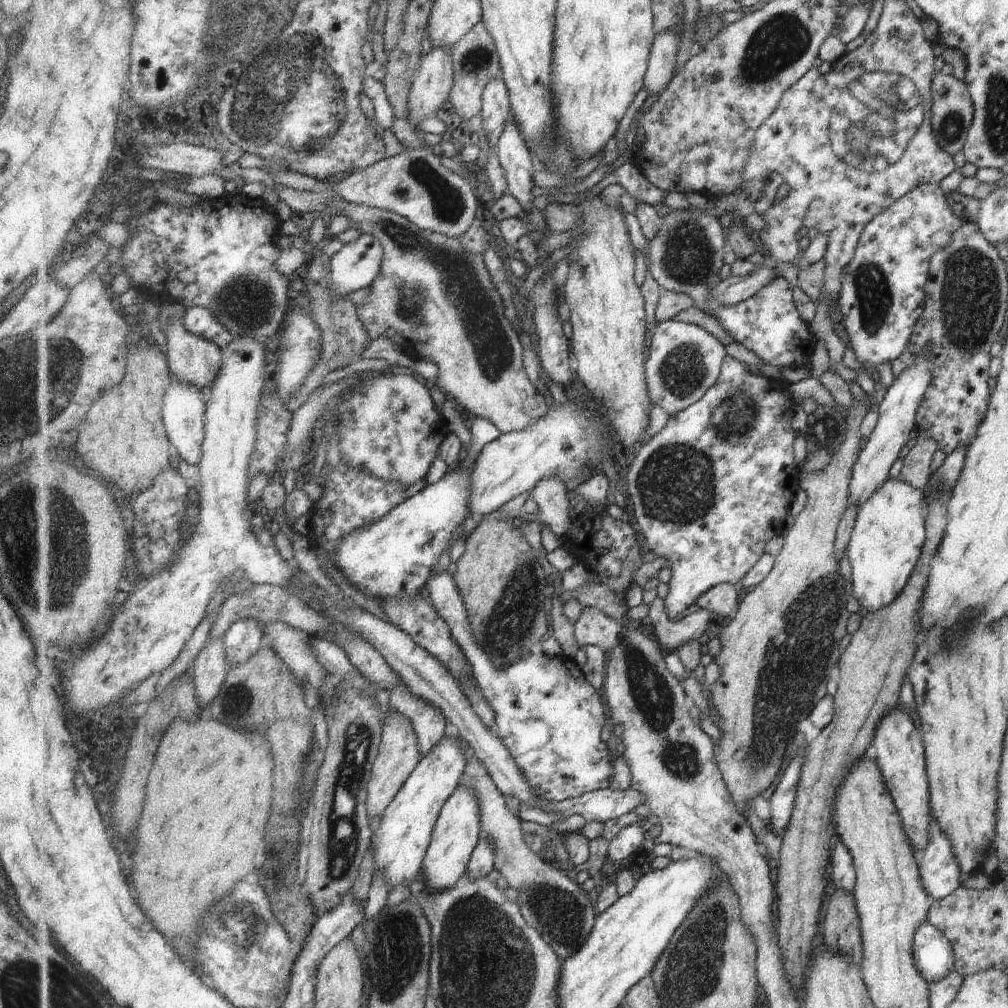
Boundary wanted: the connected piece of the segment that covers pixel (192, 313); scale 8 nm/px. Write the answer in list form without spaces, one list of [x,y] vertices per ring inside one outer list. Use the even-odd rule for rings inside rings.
[[[193,306],[187,308],[185,316],[185,328],[201,338],[207,338],[211,342],[215,342],[219,349],[227,348],[234,337],[229,328],[225,328],[221,324],[221,320],[213,314],[213,310],[205,308],[205,306]]]

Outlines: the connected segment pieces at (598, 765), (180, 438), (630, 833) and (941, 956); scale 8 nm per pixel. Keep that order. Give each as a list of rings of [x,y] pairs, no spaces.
[[[446,570],[431,572],[425,591],[441,619],[448,623],[455,642],[471,663],[481,692],[486,694],[489,705],[495,710],[499,726],[497,735],[539,797],[559,803],[610,788],[615,780],[614,764],[611,764],[606,742],[601,740],[601,728],[607,720],[605,704],[582,668],[565,655],[543,652],[529,654],[507,668],[495,668],[489,654],[479,648],[454,576]]]
[[[173,376],[170,388],[167,388],[163,398],[163,422],[168,431],[168,438],[172,442],[174,452],[184,459],[188,464],[199,465],[201,454],[203,454],[203,440],[205,440],[205,412],[207,393],[201,388],[183,384],[177,376]]]
[[[642,822],[622,828],[608,843],[606,859],[625,860],[648,845],[647,826]]]
[[[923,920],[913,932],[911,952],[913,965],[925,983],[941,980],[953,970],[953,954],[949,942],[927,920]]]

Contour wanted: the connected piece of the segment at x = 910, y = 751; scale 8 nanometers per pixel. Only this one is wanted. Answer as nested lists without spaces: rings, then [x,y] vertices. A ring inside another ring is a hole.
[[[893,708],[882,717],[874,737],[874,763],[881,772],[883,784],[888,790],[889,798],[893,802],[896,814],[900,819],[901,830],[914,850],[922,852],[929,842],[929,812],[928,782],[925,776],[924,751],[922,736],[917,733],[907,714]]]

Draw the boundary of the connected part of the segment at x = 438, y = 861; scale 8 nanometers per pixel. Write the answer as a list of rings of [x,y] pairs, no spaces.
[[[460,786],[448,799],[441,812],[431,845],[424,859],[423,878],[431,890],[453,888],[468,872],[469,862],[476,853],[481,840],[481,802],[475,792],[467,786]]]

